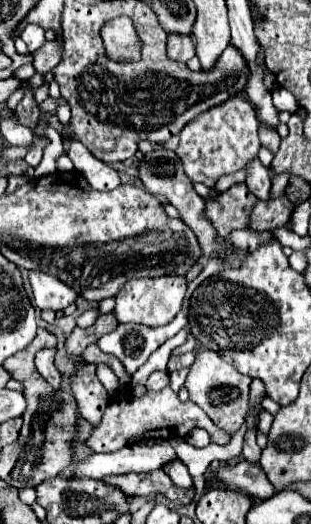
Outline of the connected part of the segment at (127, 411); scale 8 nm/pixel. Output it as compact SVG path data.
M164 387L158 393L148 391L146 397L142 397L142 399L130 397L128 393L120 391L116 399L118 401L126 399L126 405L108 405L106 411L104 411L102 421L92 429L90 437L84 443L94 453L114 453L114 451L120 451L122 447L132 445L136 441L144 441L144 439L150 439L150 437L160 437L162 433L164 433L164 439L186 437L186 433L192 427L206 429L214 443L224 445L224 443L230 441L230 437L222 429L216 429L216 425L212 425L212 421L204 415L204 411L196 403L180 401L178 395L170 387Z

